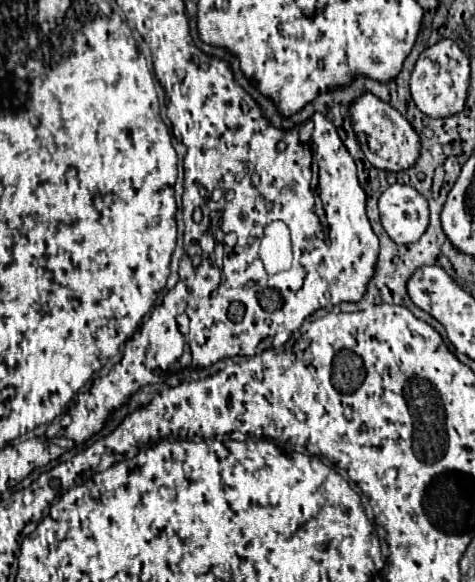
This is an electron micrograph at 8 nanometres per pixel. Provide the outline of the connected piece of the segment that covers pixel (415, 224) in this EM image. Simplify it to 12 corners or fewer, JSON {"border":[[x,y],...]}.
{"border":[[391,185],[379,197],[395,243],[415,243],[429,225],[427,199]]}

